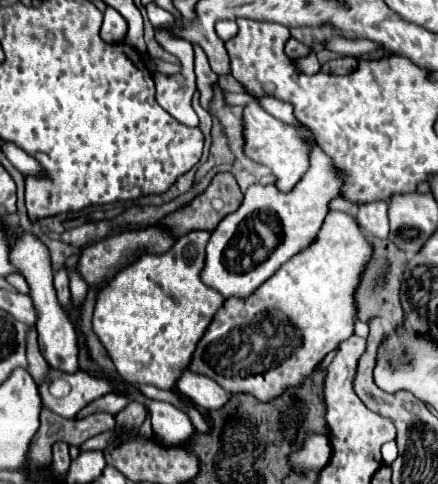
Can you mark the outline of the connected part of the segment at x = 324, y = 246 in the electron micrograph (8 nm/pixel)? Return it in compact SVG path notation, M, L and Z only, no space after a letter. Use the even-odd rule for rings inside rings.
M331 211L317 241L313 241L309 249L289 259L289 263L285 263L273 279L267 279L253 291L249 299L227 299L223 303L199 341L189 369L213 377L229 393L251 393L259 401L271 401L279 397L285 387L299 385L329 351L353 335L357 319L355 291L371 255L373 247L363 237L355 217L343 211ZM265 313L283 313L303 337L303 345L295 349L291 357L271 367L267 367L265 357L239 357L239 329L251 325Z

